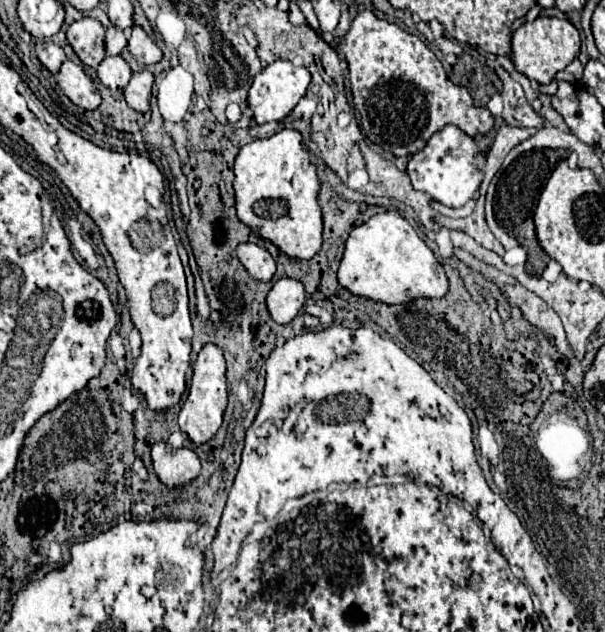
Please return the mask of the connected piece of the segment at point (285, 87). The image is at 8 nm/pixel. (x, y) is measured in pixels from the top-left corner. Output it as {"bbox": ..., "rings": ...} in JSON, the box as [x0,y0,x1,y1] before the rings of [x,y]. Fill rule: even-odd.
{"bbox":[248,61,310,125],"rings":[[[274,61],[266,69],[262,69],[248,91],[248,105],[252,107],[252,117],[258,125],[270,123],[270,121],[282,121],[290,115],[290,111],[296,107],[296,103],[304,97],[306,89],[310,85],[310,73],[306,67],[296,67],[290,61]]]}

